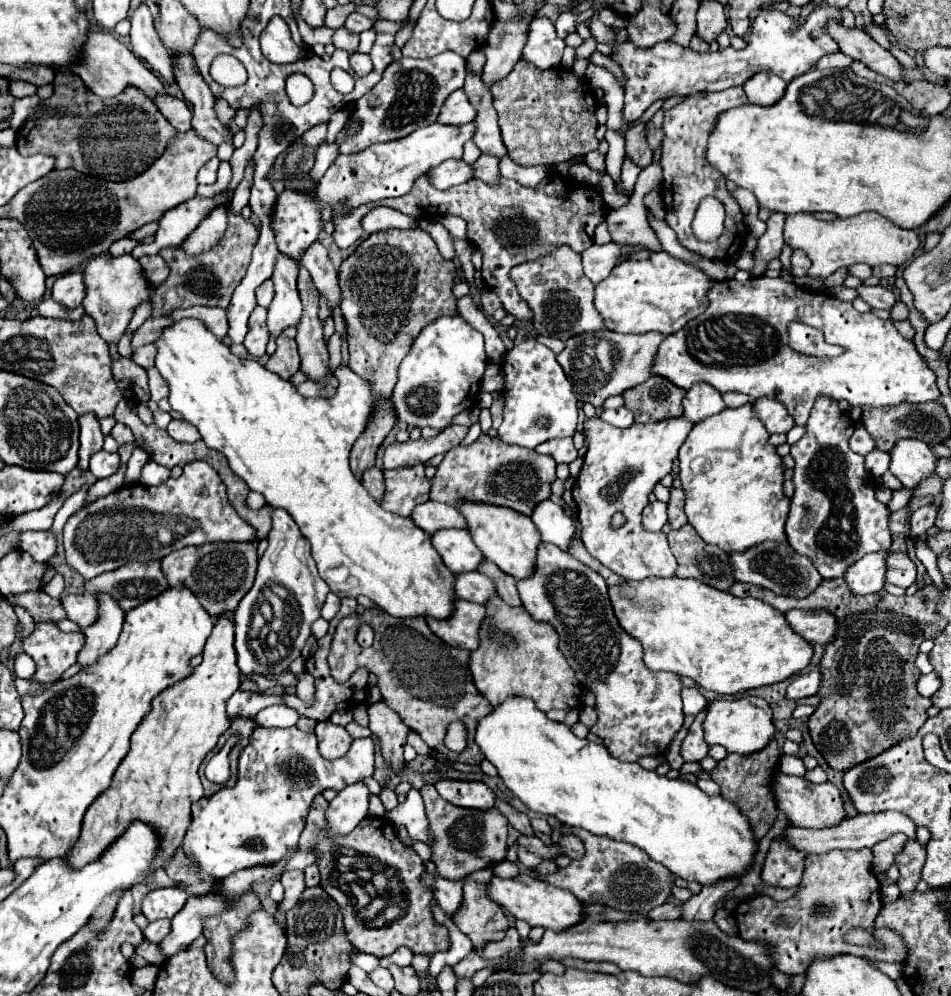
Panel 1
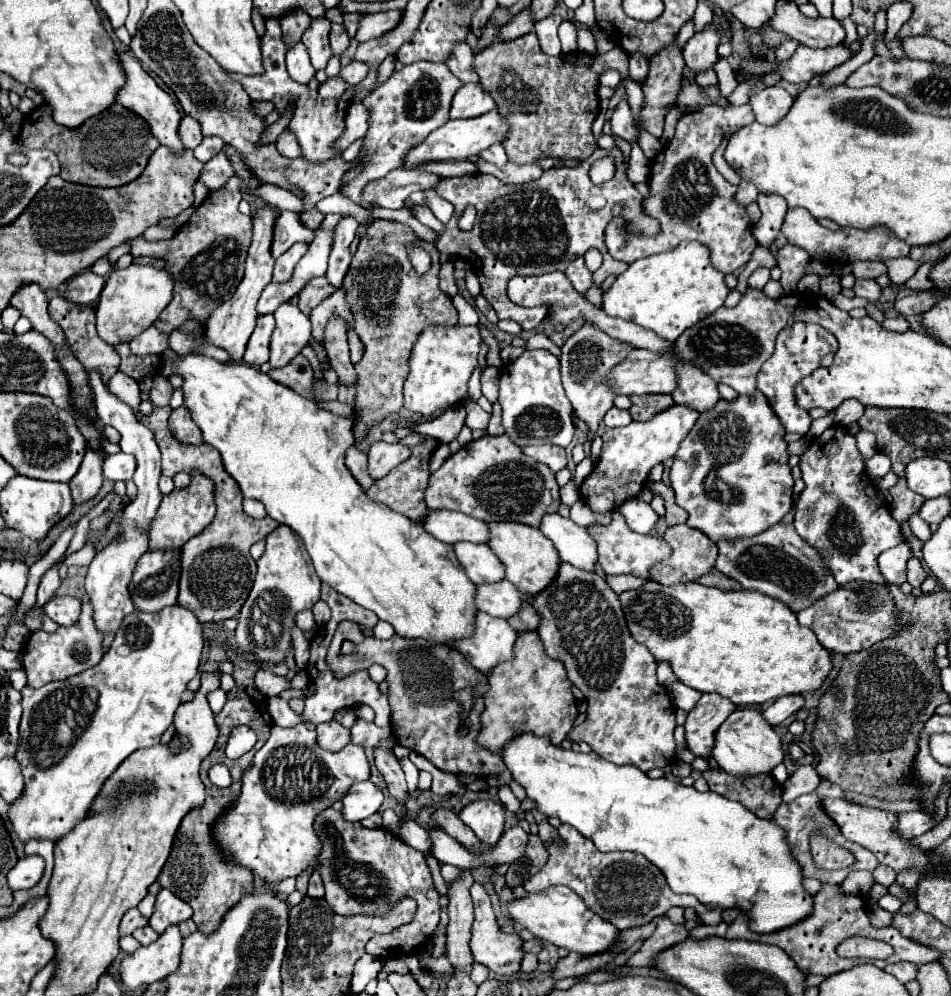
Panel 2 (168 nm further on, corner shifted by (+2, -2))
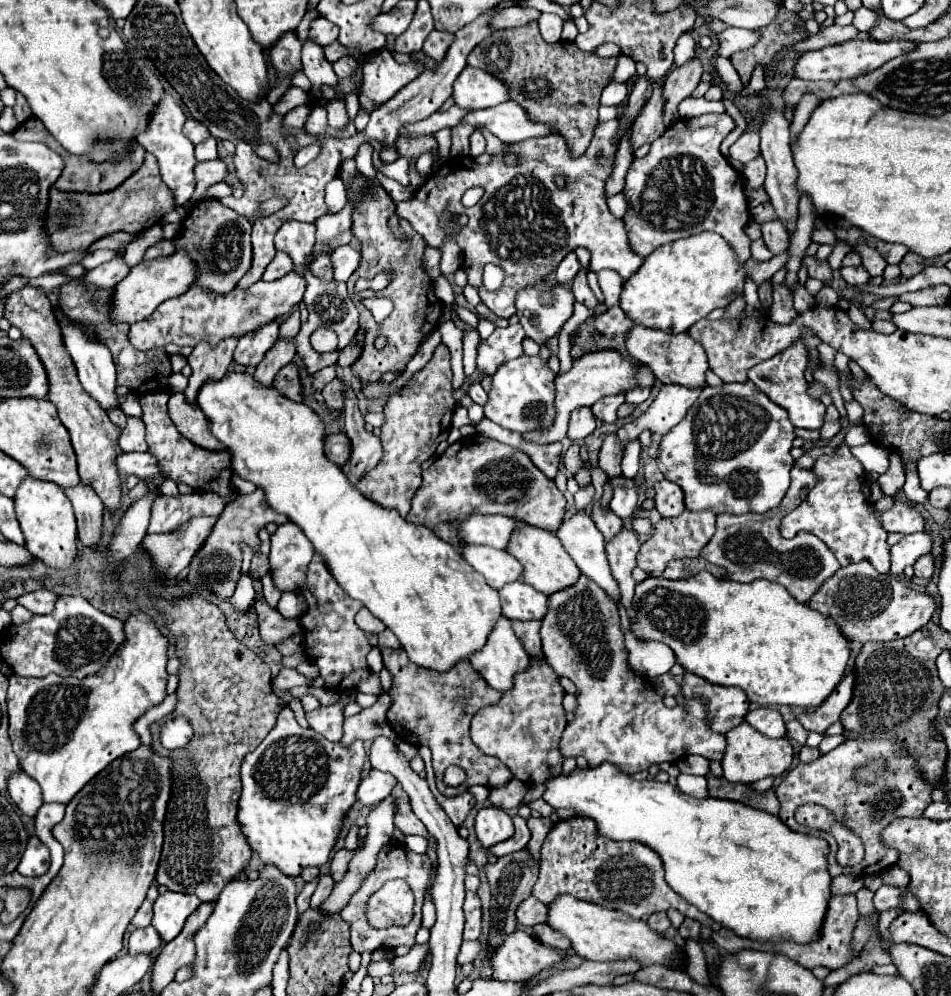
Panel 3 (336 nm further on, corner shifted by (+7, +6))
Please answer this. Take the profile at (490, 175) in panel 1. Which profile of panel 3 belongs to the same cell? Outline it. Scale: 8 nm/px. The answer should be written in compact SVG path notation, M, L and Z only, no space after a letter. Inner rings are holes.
M399 134L399 140L395 142L395 146L397 146L401 156L417 158L423 152L435 150L437 140L435 140L435 136L411 136L411 140L407 140L407 134Z

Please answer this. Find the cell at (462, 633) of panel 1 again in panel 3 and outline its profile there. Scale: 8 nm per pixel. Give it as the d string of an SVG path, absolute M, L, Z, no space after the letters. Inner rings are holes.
M499 618L495 630L489 634L483 652L475 652L471 656L471 664L491 688L507 692L513 688L513 678L529 668L531 656L515 636L511 620Z

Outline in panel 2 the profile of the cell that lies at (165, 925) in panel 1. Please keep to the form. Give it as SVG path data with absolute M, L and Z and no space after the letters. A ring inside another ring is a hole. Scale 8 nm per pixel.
M144 926L144 928L136 928L136 932L132 932L132 936L134 936L142 946L148 946L148 944L152 944L160 934L154 932L150 926Z

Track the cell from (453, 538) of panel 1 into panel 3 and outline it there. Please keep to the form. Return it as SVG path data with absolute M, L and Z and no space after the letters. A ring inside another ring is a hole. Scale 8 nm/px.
M465 544L463 546L463 558L479 572L485 576L487 584L495 590L503 588L509 582L521 580L523 576L523 566L519 560L515 560L509 552L497 550L497 548L487 548L487 546L475 546L475 544Z

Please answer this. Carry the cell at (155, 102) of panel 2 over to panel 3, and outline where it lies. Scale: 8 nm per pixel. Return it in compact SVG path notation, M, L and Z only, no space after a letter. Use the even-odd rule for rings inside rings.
M165 94L163 100L159 102L159 106L155 108L155 112L151 114L147 130L137 140L145 148L145 152L149 152L149 154L153 154L157 158L159 168L161 168L161 178L171 188L177 206L183 206L185 202L189 202L191 196L193 196L193 190L195 190L195 176L193 176L193 168L197 164L195 152L193 152L195 146L183 134L185 120L187 120L187 116L179 108L179 104L175 104L175 100L169 94Z

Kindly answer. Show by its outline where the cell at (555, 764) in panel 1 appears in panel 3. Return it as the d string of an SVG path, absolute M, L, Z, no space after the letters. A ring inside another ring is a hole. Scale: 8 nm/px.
M609 762L589 770L577 768L569 776L559 774L547 780L545 786L543 800L551 808L573 808L579 816L593 818L601 836L649 844L649 848L663 856L667 884L689 904L697 906L723 928L731 928L737 936L765 942L795 940L797 944L819 940L819 928L823 928L827 900L831 898L831 876L827 870L829 844L825 838L797 834L777 816L747 808L745 804L717 798L697 800L679 792L669 782L633 780Z

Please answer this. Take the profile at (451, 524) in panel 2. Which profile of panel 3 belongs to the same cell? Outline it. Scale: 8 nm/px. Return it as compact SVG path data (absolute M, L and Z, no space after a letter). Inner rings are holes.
M471 514L465 520L459 520L461 538L467 544L485 544L499 550L507 550L509 538L515 532L515 528L517 522L509 516Z

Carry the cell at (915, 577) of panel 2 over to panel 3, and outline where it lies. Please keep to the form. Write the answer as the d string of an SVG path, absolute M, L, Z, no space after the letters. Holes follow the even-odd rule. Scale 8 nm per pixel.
M931 554L927 556L921 556L919 562L915 562L915 576L917 578L925 578L925 580L931 580L933 576L933 570L935 570L935 558Z

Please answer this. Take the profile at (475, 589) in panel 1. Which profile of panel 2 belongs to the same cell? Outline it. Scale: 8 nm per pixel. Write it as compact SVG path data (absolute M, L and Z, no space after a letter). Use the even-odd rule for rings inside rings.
M500 580L496 584L476 586L474 600L476 600L476 608L480 612L486 612L486 614L498 616L498 618L508 618L520 610L522 600L530 602L532 598L522 594L508 580Z

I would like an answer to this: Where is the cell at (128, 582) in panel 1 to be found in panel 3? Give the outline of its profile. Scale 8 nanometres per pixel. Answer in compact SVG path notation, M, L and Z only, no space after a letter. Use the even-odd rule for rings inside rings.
M199 516L181 524L175 532L147 534L143 546L151 554L155 568L167 578L175 578L189 566L191 556L203 548L203 540L207 540L207 532L211 532L215 520L217 516Z

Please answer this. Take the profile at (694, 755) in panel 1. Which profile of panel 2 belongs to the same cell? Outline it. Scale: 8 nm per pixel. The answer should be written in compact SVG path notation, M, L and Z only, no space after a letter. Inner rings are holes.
M702 694L698 704L688 712L686 718L686 746L698 758L708 758L716 728L736 710L736 706L718 696L718 694Z

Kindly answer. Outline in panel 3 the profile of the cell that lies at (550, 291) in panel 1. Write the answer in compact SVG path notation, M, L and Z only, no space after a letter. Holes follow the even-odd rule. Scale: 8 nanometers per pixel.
M633 326L633 330L627 336L627 350L639 362L649 364L655 378L663 384L681 384L687 388L705 386L705 370L709 368L707 354L703 352L703 346L689 334L667 334L653 328Z

